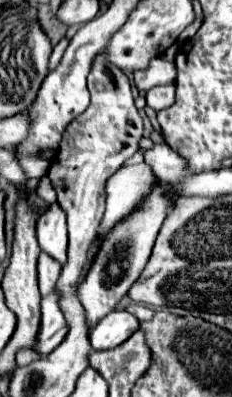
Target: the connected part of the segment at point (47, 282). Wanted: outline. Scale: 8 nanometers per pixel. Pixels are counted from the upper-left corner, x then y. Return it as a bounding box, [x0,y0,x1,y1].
[38,253,62,295]

